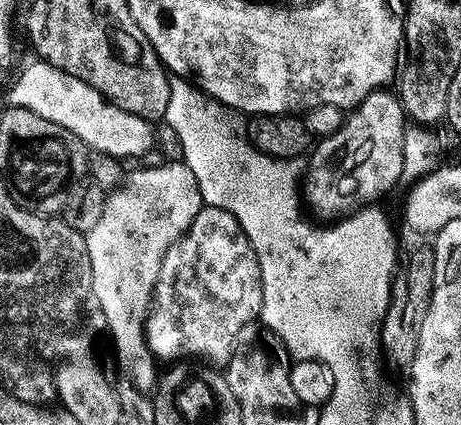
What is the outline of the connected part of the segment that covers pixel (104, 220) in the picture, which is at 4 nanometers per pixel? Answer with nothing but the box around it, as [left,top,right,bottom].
[85,162,204,396]

